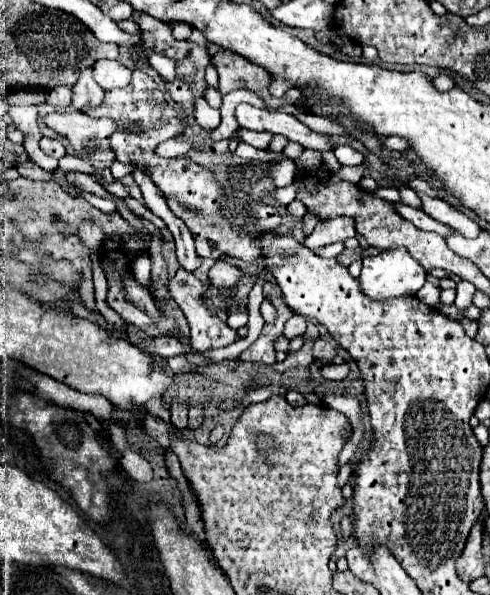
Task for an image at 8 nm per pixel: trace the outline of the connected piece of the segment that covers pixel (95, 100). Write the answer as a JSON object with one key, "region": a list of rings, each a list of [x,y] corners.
{"region":[[[84,68],[78,82],[72,88],[72,106],[80,112],[86,112],[92,106],[98,106],[104,98],[104,90],[92,80],[92,68]]]}

